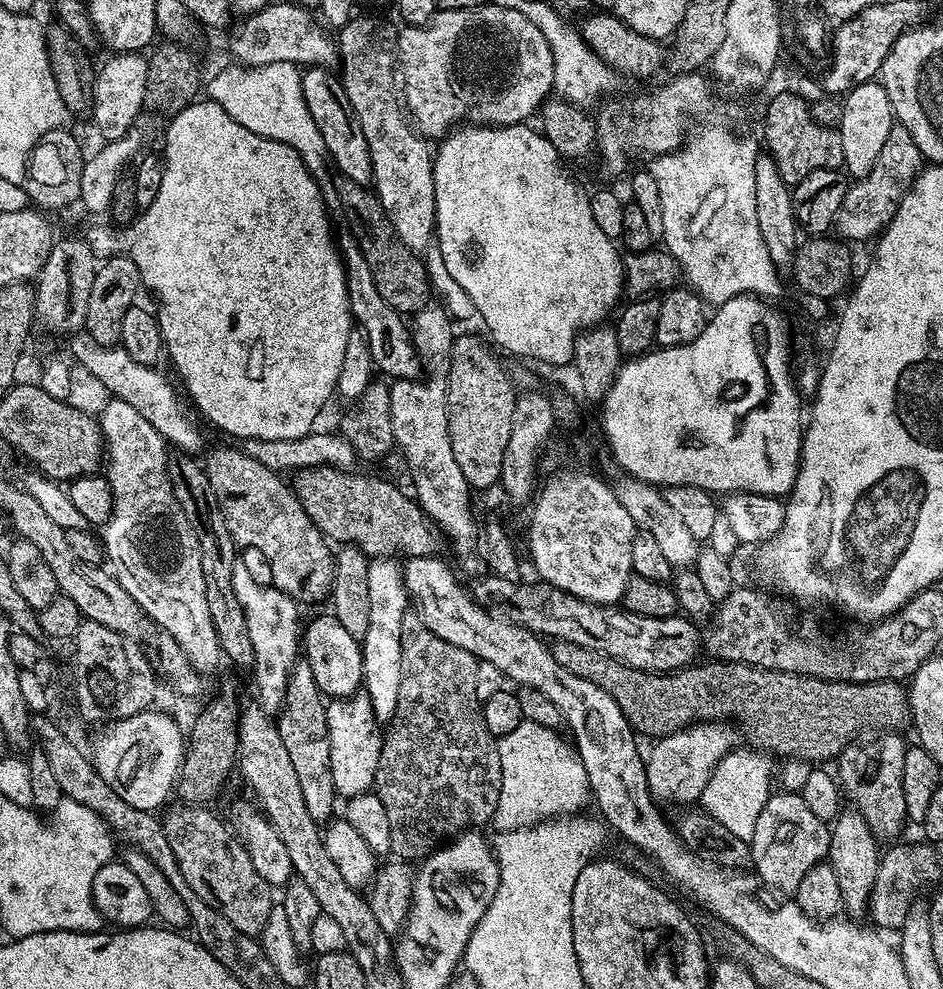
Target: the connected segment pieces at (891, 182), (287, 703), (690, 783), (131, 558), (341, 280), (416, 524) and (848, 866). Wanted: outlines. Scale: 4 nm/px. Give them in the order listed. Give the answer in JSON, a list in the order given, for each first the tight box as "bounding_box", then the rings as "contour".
[{"bounding_box":[835,122,922,242],"contour":[[[899,122],[893,123],[882,146],[882,154],[878,162],[874,162],[874,170],[866,178],[855,181],[845,194],[835,218],[835,223],[840,224],[841,234],[845,236],[841,237],[848,242],[879,237],[894,218],[904,195],[910,191],[913,180],[921,171],[922,157],[914,138],[910,138],[910,130],[906,130]]]},{"bounding_box":[275,658,338,823],"contour":[[[300,658],[292,665],[288,673],[288,685],[284,691],[284,701],[275,717],[278,734],[282,734],[282,742],[286,745],[290,763],[298,777],[305,799],[306,810],[316,823],[327,823],[333,817],[335,802],[338,802],[334,778],[330,778],[330,738],[326,726],[326,700],[320,688],[314,682],[314,674],[310,674],[308,661]]]},{"bounding_box":[645,721,738,804],"contour":[[[700,721],[659,737],[645,757],[648,793],[662,804],[674,800],[685,804],[697,801],[718,761],[735,747],[736,736],[738,740],[735,727],[727,721]]]},{"bounding_box":[98,398,222,674],"contour":[[[112,398],[98,415],[98,423],[100,433],[104,436],[106,468],[108,464],[106,475],[112,491],[112,517],[102,528],[102,532],[104,532],[104,534],[102,533],[102,545],[107,563],[114,573],[116,581],[124,587],[126,594],[130,594],[130,598],[134,598],[134,602],[138,602],[138,606],[148,615],[149,620],[160,631],[170,634],[170,638],[174,638],[174,642],[178,642],[178,646],[182,646],[190,666],[194,666],[194,670],[198,673],[209,674],[208,672],[214,671],[219,664],[222,664],[222,653],[218,636],[214,630],[214,622],[210,622],[210,610],[206,607],[206,581],[202,579],[202,554],[198,550],[198,534],[194,534],[194,526],[190,526],[189,520],[186,519],[186,510],[182,510],[182,506],[178,506],[178,498],[174,498],[174,490],[168,477],[169,447],[164,443],[162,434],[158,434],[158,430],[154,430],[154,426],[150,426],[150,422],[146,422],[146,418],[142,418],[142,414],[138,414],[138,410],[134,410],[134,406],[128,405],[127,402]]]},{"bounding_box":[82,98,354,442],"contour":[[[200,98],[195,102],[188,104],[182,111],[177,112],[175,116],[167,121],[168,133],[164,136],[164,149],[162,155],[164,158],[164,173],[162,174],[162,190],[158,190],[158,198],[154,198],[154,206],[143,209],[137,215],[136,219],[129,225],[119,225],[115,222],[107,222],[108,224],[94,224],[86,233],[83,233],[82,238],[90,246],[91,252],[94,254],[98,262],[109,260],[111,257],[128,256],[134,262],[134,266],[138,266],[138,274],[140,275],[140,283],[145,289],[156,295],[156,305],[154,311],[156,320],[160,324],[160,333],[164,339],[164,347],[166,349],[167,359],[172,359],[172,364],[176,367],[178,375],[184,379],[183,391],[188,391],[187,399],[193,400],[196,403],[195,411],[201,417],[205,416],[210,423],[216,428],[221,428],[228,436],[237,436],[240,442],[245,440],[269,440],[270,438],[282,438],[289,440],[290,438],[302,438],[313,431],[316,419],[320,416],[320,411],[324,408],[324,403],[328,399],[333,399],[336,391],[336,383],[338,382],[338,370],[342,370],[342,358],[346,354],[346,342],[350,338],[350,334],[354,330],[354,321],[352,318],[352,307],[348,301],[348,291],[346,290],[346,278],[344,277],[344,266],[342,263],[341,253],[338,251],[337,241],[332,240],[332,224],[328,221],[330,209],[324,203],[324,195],[320,193],[321,184],[312,177],[312,171],[306,166],[306,162],[299,154],[291,148],[289,144],[282,142],[274,142],[270,138],[262,138],[258,134],[254,134],[246,126],[242,126],[234,118],[230,118],[230,114],[226,114],[226,110],[222,110],[222,106],[215,104],[211,98]]]},{"bounding_box":[294,468,442,558],"contour":[[[302,468],[295,473],[294,491],[300,505],[314,522],[314,526],[329,541],[340,546],[351,546],[363,550],[369,558],[392,558],[401,552],[401,557],[436,556],[436,547],[442,544],[442,537],[432,520],[420,509],[420,505],[407,491],[395,488],[388,480],[376,476],[363,476],[362,473],[343,468]]]},{"bounding_box":[827,806,882,918],"contour":[[[844,806],[837,811],[828,830],[827,863],[832,865],[834,874],[838,877],[838,890],[843,911],[849,917],[860,918],[869,911],[869,896],[875,875],[878,874],[882,848],[876,845],[877,833],[872,831],[872,825],[862,818],[862,814],[851,806]]]}]

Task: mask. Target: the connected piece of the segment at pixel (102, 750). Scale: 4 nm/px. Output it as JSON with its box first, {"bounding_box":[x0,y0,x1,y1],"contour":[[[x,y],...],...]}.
{"bounding_box":[92,708,186,811],"contour":[[[147,708],[128,719],[109,723],[94,742],[92,761],[102,780],[124,802],[148,811],[157,811],[173,791],[185,758],[186,738],[170,716]]]}

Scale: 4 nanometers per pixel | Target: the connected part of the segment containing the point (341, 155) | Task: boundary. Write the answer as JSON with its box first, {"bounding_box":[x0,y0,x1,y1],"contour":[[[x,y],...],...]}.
{"bounding_box":[302,66,371,185],"contour":[[[312,66],[303,73],[302,94],[306,98],[306,106],[310,110],[310,116],[314,118],[314,124],[322,134],[335,171],[359,184],[371,185],[370,146],[366,142],[366,134],[362,134],[362,122],[358,122],[358,114],[354,114],[350,98],[346,98],[341,77],[333,72],[324,66]]]}

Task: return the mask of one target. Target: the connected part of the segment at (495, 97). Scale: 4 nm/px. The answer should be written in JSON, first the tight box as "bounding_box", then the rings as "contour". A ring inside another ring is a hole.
{"bounding_box":[398,2,554,138],"contour":[[[486,2],[474,10],[437,11],[429,24],[423,24],[421,28],[414,28],[411,26],[405,27],[398,36],[398,56],[403,63],[404,60],[408,63],[408,100],[406,96],[407,111],[410,113],[411,119],[414,121],[415,127],[420,129],[423,132],[423,135],[428,138],[433,138],[432,136],[436,136],[435,138],[441,137],[453,126],[459,125],[461,122],[467,121],[469,118],[473,124],[490,124],[493,126],[523,124],[531,121],[531,116],[533,119],[533,117],[537,115],[540,105],[543,104],[545,100],[549,99],[550,93],[553,91],[554,54],[550,54],[550,46],[546,42],[542,30],[538,30],[538,26],[534,26],[534,22],[530,22],[530,18],[518,14],[518,10],[503,8],[494,2]]]}

